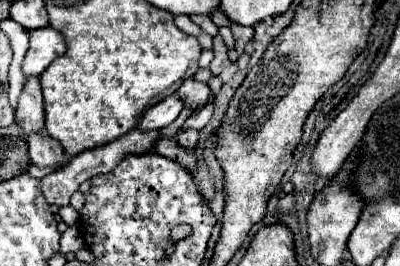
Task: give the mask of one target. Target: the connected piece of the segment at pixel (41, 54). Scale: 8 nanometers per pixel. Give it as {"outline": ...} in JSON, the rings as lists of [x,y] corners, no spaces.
{"outline":[[[50,26],[32,30],[30,32],[30,48],[22,62],[22,74],[24,78],[36,78],[40,72],[46,70],[46,66],[58,58],[60,52],[66,52],[64,38],[56,34]]]}

